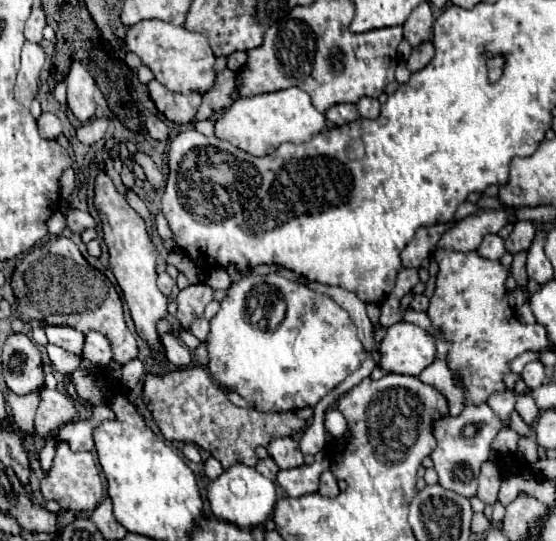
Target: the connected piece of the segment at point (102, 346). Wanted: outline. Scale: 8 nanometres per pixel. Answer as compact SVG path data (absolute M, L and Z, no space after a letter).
M90 331L84 337L86 337L86 341L84 341L82 357L94 365L102 365L102 367L108 365L112 361L112 351L110 351L108 339L98 331Z

